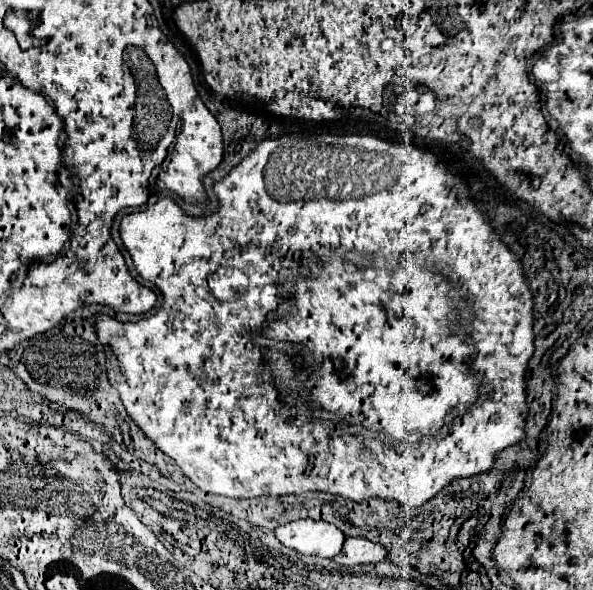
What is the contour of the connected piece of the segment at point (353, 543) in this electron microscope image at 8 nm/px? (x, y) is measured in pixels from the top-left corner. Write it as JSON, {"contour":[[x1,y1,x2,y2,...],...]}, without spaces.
{"contour":[[347,538,343,550,333,560,345,566,357,566,357,564,383,562,385,558,387,558,385,546,373,544,365,538]]}

